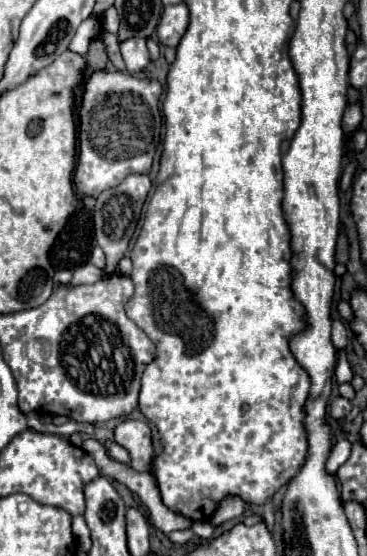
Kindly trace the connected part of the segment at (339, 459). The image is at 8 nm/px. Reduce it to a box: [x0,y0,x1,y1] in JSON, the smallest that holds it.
[327,440,351,474]

